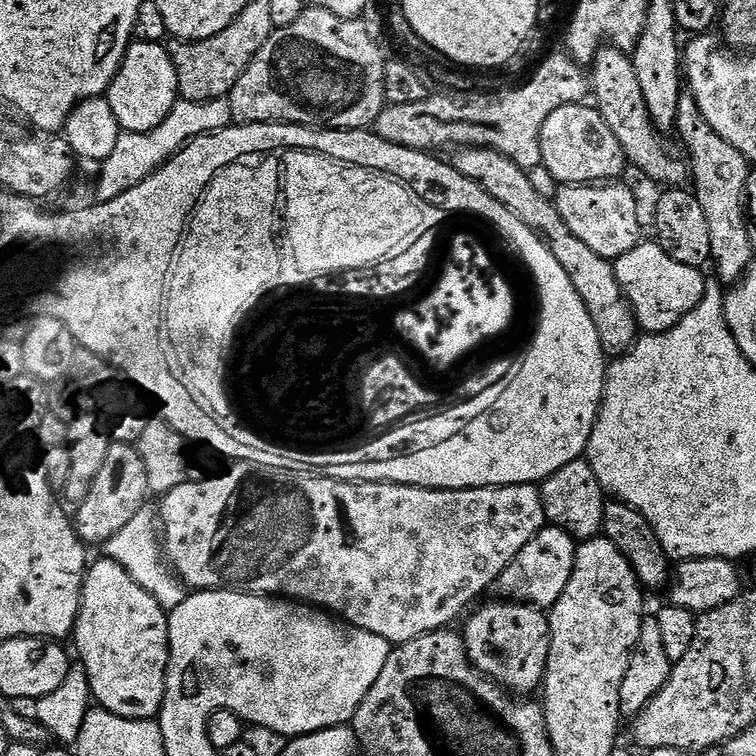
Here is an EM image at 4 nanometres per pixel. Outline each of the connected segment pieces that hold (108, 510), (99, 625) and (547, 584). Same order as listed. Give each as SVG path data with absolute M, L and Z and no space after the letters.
M109 443L106 450L106 462L102 462L102 470L98 470L98 478L94 478L94 486L90 486L90 494L86 494L86 498L75 509L76 532L85 545L107 545L108 540L114 538L114 534L118 534L118 530L122 530L122 526L128 525L130 518L134 518L134 514L145 511L147 504L144 503L147 500L150 500L150 493L146 482L146 466L142 462L142 454L135 444Z
M101 558L84 574L80 613L76 619L76 652L89 678L91 699L110 714L131 720L156 720L168 677L168 612L116 560Z
M546 526L526 546L522 546L520 553L502 570L496 580L495 591L500 591L501 597L518 604L531 604L541 610L551 610L558 598L562 598L562 590L566 590L566 582L570 582L570 574L574 570L577 541L572 539L566 530Z

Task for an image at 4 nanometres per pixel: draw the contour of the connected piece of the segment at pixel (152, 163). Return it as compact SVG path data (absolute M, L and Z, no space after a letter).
M226 98L223 100L207 100L206 102L177 100L176 105L166 115L165 121L161 125L155 126L149 132L134 133L121 131L118 142L114 145L114 154L110 154L110 158L106 158L99 165L100 177L96 180L95 199L100 202L113 200L118 198L118 194L126 194L126 190L134 190L134 186L138 186L138 182L146 182L146 178L150 178L150 174L158 171L161 166L168 162L171 156L177 156L191 140L211 132L221 132L224 128L231 128L233 123L230 102Z

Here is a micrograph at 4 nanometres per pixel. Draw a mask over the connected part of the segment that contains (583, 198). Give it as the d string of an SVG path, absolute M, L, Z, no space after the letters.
M624 182L598 184L562 184L557 187L555 205L570 234L590 246L594 254L616 261L642 243L640 236L640 204Z

